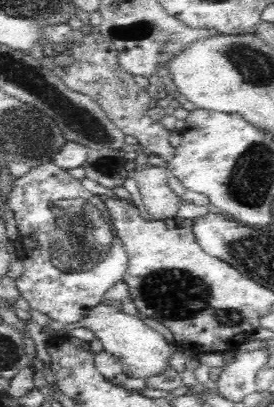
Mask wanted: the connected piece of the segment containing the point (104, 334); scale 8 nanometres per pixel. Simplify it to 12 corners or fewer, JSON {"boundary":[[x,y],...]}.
{"boundary":[[100,301],[73,324],[146,378],[179,348],[118,302]]}

